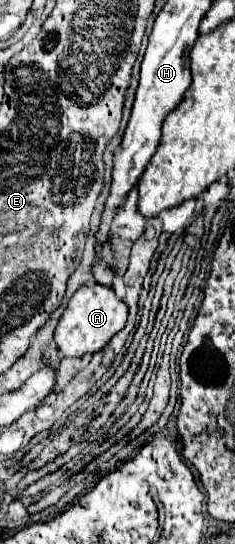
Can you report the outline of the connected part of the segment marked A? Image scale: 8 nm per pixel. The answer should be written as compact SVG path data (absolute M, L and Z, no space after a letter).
M99 282L83 284L83 288L79 288L73 294L63 316L59 318L59 324L55 330L55 344L65 356L81 358L87 352L91 354L99 352L113 338L113 334L117 334L125 326L127 314L129 314L127 304L115 296L113 288L103 286Z

